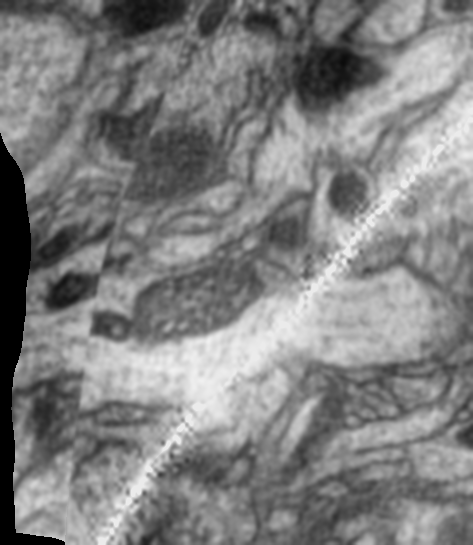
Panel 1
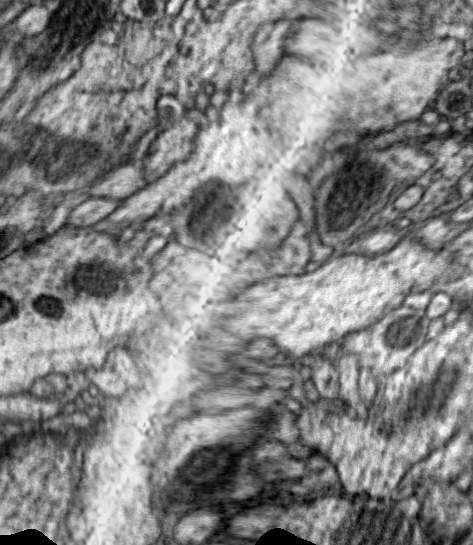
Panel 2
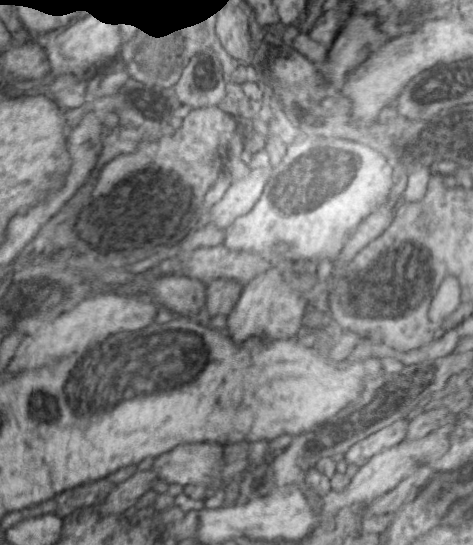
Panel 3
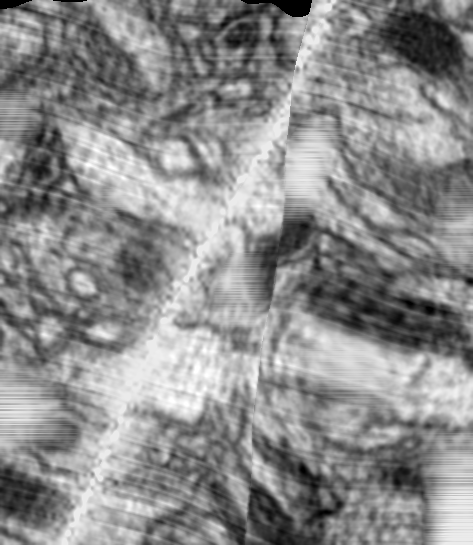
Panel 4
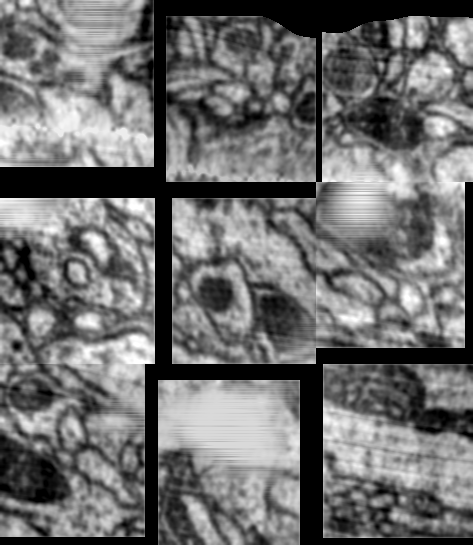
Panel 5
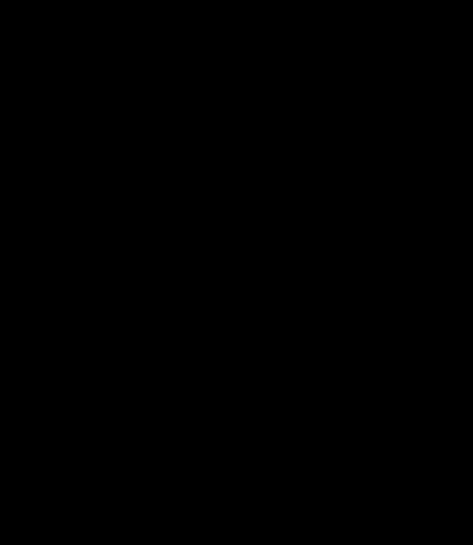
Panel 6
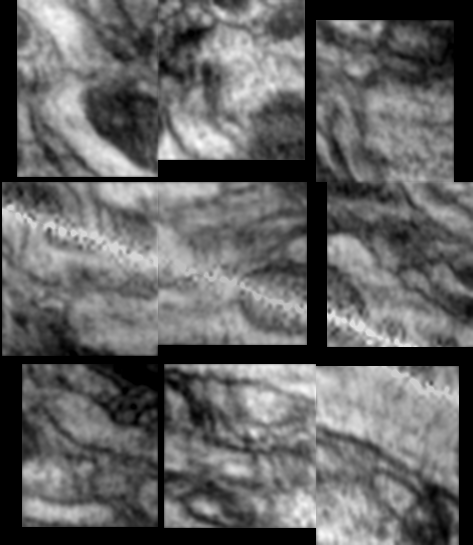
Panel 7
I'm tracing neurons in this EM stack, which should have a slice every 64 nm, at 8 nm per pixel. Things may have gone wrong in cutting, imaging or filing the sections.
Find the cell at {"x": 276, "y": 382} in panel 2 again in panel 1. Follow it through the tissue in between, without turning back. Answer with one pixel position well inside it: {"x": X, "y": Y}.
{"x": 353, "y": 392}

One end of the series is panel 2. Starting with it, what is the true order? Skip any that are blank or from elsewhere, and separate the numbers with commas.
2, 4, 5, 1, 7, 3

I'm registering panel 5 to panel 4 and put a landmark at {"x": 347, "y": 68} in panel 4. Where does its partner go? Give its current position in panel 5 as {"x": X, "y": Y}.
{"x": 309, "y": 156}

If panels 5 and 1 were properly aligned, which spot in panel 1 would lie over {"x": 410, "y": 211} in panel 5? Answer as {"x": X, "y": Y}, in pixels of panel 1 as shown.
{"x": 121, "y": 125}

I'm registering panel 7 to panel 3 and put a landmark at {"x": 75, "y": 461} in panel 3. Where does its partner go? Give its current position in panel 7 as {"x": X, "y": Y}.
{"x": 355, "y": 413}

